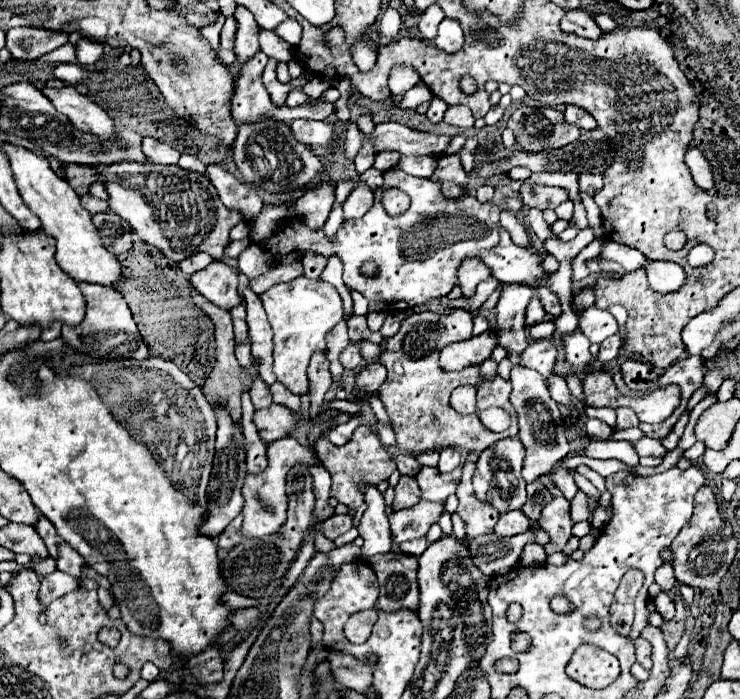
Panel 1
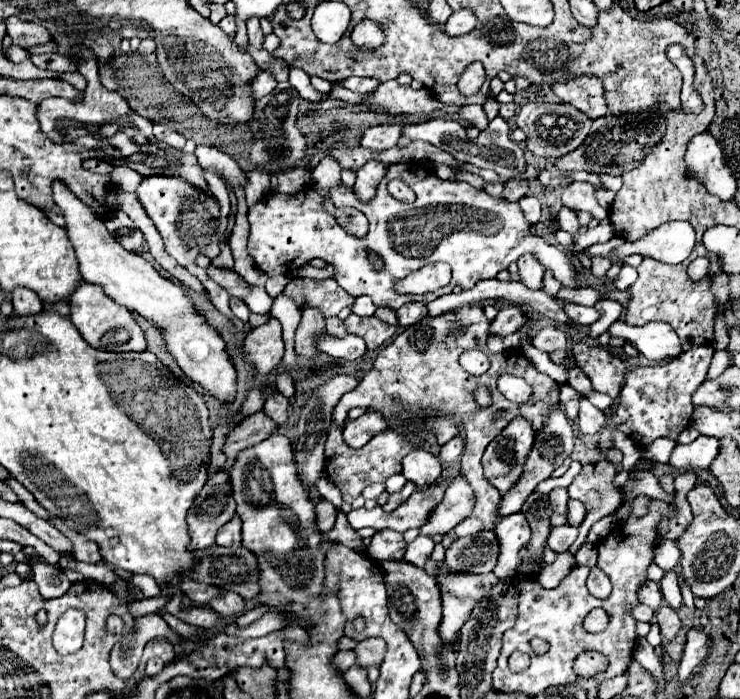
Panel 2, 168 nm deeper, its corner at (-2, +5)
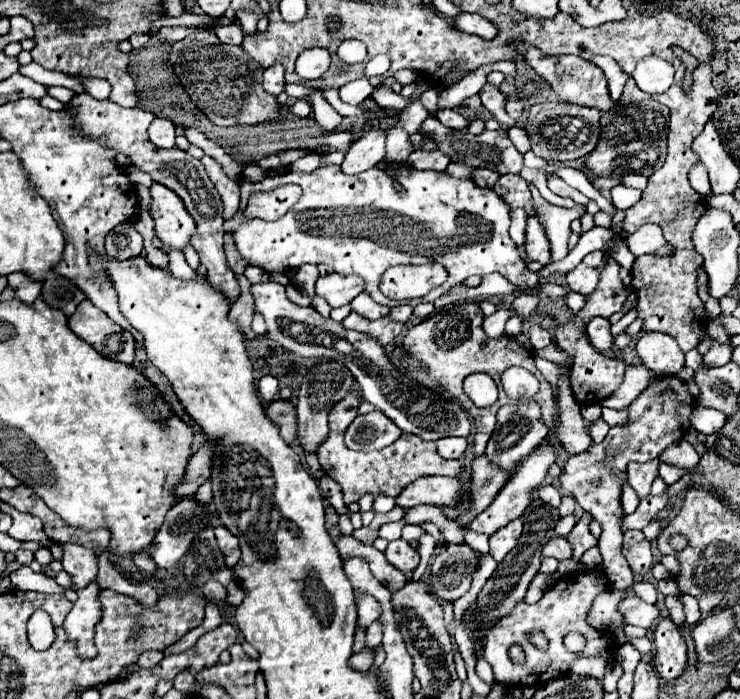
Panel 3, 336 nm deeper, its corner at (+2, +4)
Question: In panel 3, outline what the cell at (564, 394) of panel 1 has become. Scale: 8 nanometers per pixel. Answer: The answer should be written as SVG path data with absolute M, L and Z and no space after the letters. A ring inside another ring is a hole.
M597 420L595 424L589 426L589 434L591 434L591 438L593 438L595 444L603 442L603 438L607 436L607 432L609 432L609 426L607 426L605 420Z

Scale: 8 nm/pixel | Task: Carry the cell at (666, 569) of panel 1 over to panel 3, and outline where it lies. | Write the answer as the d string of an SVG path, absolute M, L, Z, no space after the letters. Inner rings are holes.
M667 596L665 598L665 606L669 610L669 618L677 624L677 626L683 626L685 624L685 612L683 612L683 604L677 596Z

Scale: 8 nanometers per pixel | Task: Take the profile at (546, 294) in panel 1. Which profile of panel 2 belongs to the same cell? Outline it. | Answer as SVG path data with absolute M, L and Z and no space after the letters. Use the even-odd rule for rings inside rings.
M571 301L563 303L563 311L577 325L591 325L593 321L599 319L599 313L597 313L595 307L583 307L583 305L577 305L577 303L571 303Z

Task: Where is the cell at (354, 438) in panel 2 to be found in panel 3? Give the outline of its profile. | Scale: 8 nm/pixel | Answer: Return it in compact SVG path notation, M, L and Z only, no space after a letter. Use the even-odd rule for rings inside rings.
M373 410L369 414L359 414L347 434L345 444L351 450L367 452L367 450L381 450L389 444L393 444L403 432L379 410Z

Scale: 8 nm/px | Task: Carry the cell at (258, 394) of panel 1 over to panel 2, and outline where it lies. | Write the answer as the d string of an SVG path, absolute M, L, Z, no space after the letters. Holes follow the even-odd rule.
M273 391L273 393L267 395L263 411L265 411L277 425L283 425L283 423L287 423L287 407L289 407L289 399L283 397L281 393Z

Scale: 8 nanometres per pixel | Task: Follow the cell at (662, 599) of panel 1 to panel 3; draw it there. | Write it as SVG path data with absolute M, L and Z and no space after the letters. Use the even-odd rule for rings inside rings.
M663 618L655 626L653 666L663 680L679 678L687 666L687 644L671 618Z

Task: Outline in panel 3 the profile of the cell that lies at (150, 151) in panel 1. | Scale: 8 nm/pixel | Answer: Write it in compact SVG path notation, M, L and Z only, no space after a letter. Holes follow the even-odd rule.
M155 118L149 128L149 140L157 148L175 148L175 126L167 118Z

